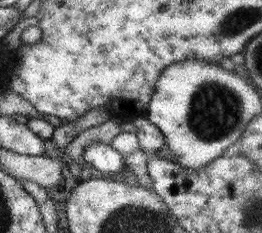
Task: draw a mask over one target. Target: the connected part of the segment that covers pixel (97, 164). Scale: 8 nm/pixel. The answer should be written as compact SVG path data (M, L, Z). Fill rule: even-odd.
M89 142L89 145L82 151L82 159L90 167L99 171L103 175L113 175L107 179L114 179L114 176L123 172L123 157L118 151L115 151L110 145L103 143Z

